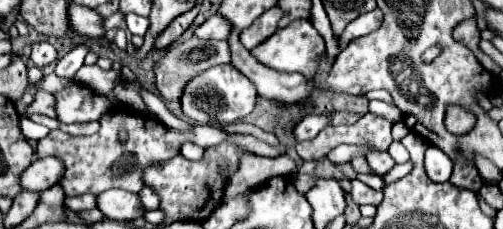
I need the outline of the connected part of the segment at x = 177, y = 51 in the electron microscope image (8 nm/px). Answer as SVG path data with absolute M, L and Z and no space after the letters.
M190 38L182 44L172 44L166 54L156 62L154 76L156 76L156 88L164 100L178 100L182 96L182 90L186 82L196 76L200 70L206 70L216 64L228 64L230 62L230 48L226 40L198 40Z

